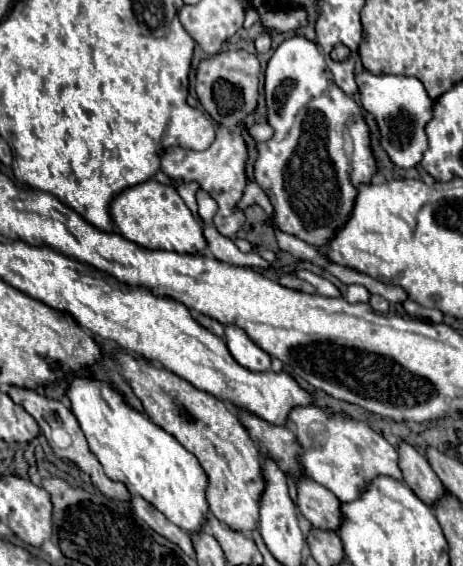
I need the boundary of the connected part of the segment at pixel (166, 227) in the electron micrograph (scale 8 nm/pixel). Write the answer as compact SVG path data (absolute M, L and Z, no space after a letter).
M155 180L137 184L123 190L111 202L113 222L119 234L149 250L171 250L179 254L201 254L207 250L207 240L203 236L201 224L193 218L181 196L171 186L161 186Z

